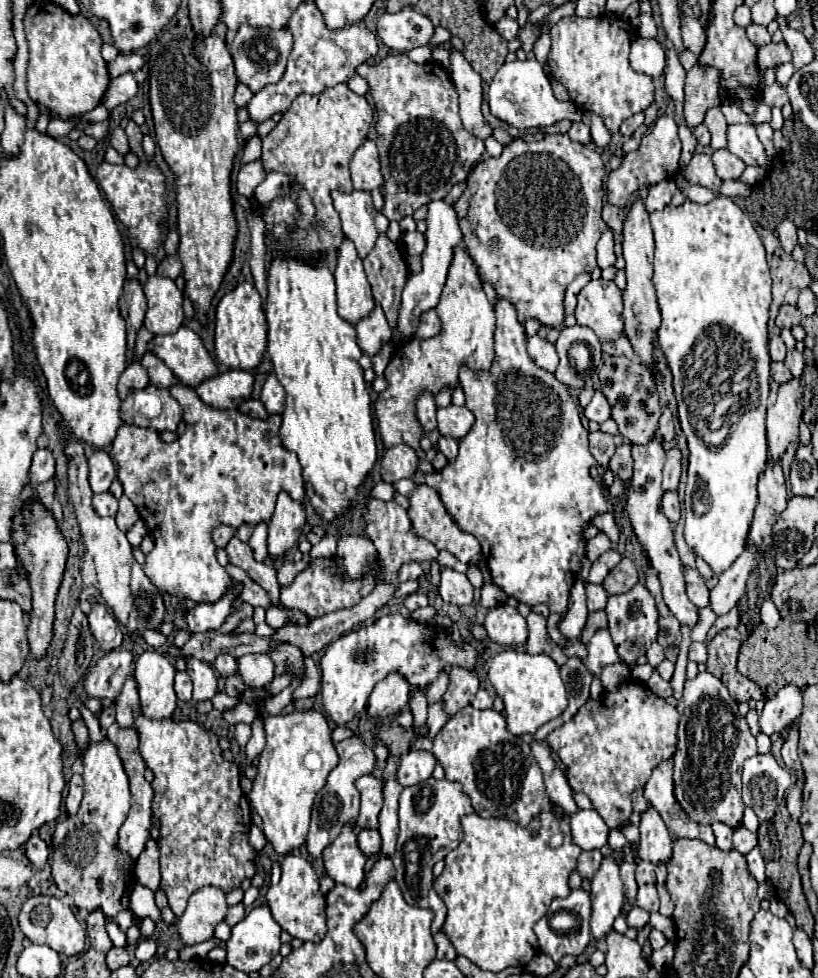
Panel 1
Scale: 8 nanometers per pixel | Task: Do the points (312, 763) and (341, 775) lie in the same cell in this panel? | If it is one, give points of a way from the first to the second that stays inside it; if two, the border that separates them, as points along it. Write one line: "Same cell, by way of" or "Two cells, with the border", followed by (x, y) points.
Two cells, with the border (305, 844), (316, 794), (326, 785), (330, 772), (334, 770), (339, 762), (335, 745)

